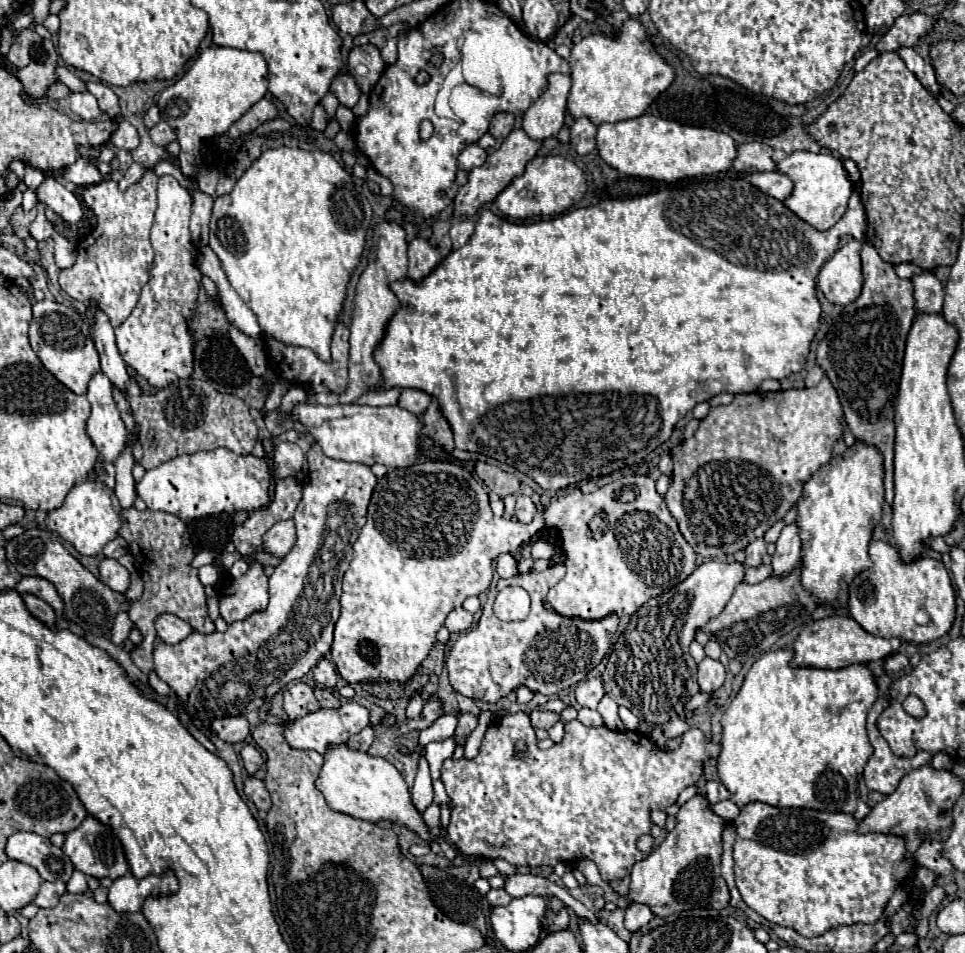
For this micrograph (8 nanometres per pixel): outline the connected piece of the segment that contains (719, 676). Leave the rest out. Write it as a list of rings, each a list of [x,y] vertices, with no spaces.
[[[706,657],[704,661],[698,663],[698,685],[702,693],[716,693],[722,683],[724,683],[724,665],[720,661],[714,661],[710,657]]]

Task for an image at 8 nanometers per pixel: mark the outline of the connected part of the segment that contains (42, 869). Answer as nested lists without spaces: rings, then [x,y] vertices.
[[[18,831],[8,837],[6,841],[6,855],[8,859],[22,861],[32,865],[44,881],[68,881],[74,867],[70,859],[62,853],[62,849],[54,847],[46,837],[36,833]]]

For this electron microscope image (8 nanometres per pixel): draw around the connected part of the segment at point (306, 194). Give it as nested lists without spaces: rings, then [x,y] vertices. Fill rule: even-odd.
[[[278,147],[278,149],[268,149],[264,151],[256,161],[252,161],[250,169],[244,171],[244,175],[236,181],[234,191],[230,195],[218,195],[212,205],[212,215],[210,215],[210,247],[218,255],[222,269],[232,285],[232,289],[242,297],[242,301],[254,311],[258,317],[258,323],[264,333],[276,337],[278,341],[286,345],[300,345],[300,347],[310,347],[320,359],[330,361],[330,341],[332,341],[332,331],[334,325],[340,317],[342,303],[346,297],[346,285],[350,281],[350,275],[354,267],[360,261],[360,255],[364,251],[364,241],[368,233],[368,225],[372,219],[372,207],[368,199],[364,197],[362,189],[356,185],[354,177],[346,173],[346,169],[326,153],[310,153],[302,151],[298,147]]]

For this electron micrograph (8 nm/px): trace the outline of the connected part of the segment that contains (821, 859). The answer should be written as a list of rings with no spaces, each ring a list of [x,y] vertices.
[[[750,803],[734,819],[734,825],[734,871],[742,899],[770,923],[790,927],[802,937],[818,937],[840,925],[872,925],[882,917],[896,887],[900,887],[912,873],[914,859],[906,851],[904,837],[858,833],[860,821],[850,813],[780,809],[766,803]]]

